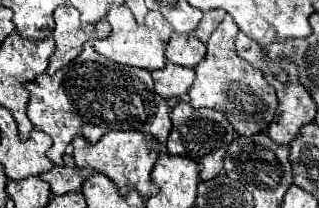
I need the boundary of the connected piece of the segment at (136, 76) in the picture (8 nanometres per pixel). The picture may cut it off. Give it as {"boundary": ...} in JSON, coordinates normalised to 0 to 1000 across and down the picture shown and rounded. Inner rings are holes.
{"boundary":[[[270,202],[257,260],[169,365],[125,356],[125,375],[82,404],[82,423],[94,442],[88,567],[107,615],[144,635],[169,673],[157,712],[157,769],[169,788],[201,788],[201,721],[245,644],[295,692],[345,625],[451,625],[502,683],[520,683],[539,625],[533,519],[520,481],[489,452],[470,346],[382,317],[313,269],[288,202]]]}

